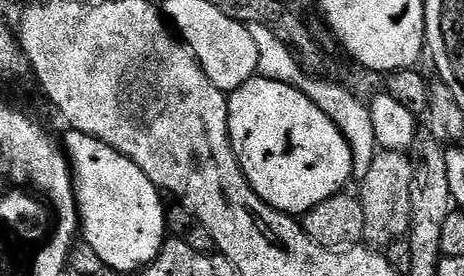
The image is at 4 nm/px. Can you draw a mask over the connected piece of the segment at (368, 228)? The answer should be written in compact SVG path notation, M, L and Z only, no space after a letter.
M381 150L371 160L367 176L360 179L359 197L363 208L364 241L373 248L385 248L393 238L404 239L411 224L411 184L413 183L413 162L408 153L399 150Z

